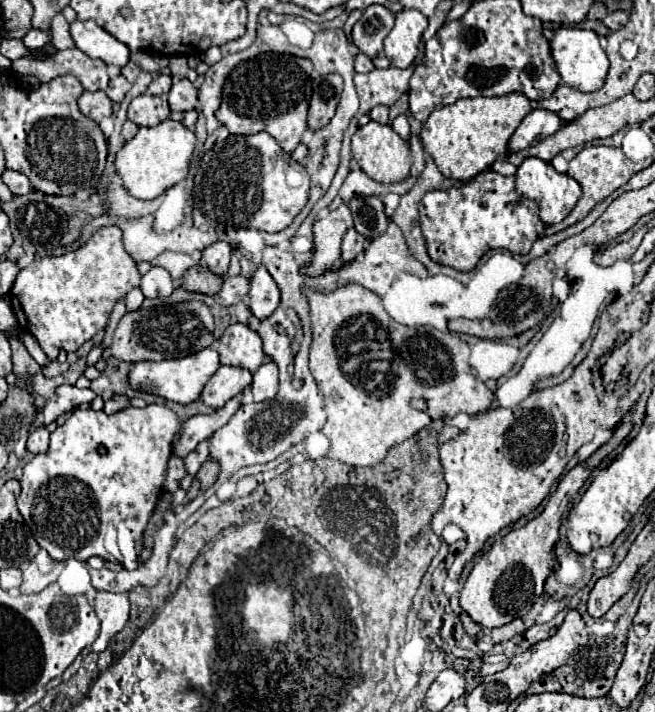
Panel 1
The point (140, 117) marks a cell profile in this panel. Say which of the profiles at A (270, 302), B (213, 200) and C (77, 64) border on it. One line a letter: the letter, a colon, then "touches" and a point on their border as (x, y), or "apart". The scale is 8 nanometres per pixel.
A: apart
B: apart
C: apart

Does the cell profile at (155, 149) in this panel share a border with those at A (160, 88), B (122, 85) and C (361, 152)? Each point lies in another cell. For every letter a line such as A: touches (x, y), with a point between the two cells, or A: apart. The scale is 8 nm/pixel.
A: apart
B: apart
C: apart

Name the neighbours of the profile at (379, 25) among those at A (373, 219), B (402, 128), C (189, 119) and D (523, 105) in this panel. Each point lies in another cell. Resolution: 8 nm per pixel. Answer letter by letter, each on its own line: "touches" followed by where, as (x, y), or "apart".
A: apart
B: apart
C: apart
D: apart

